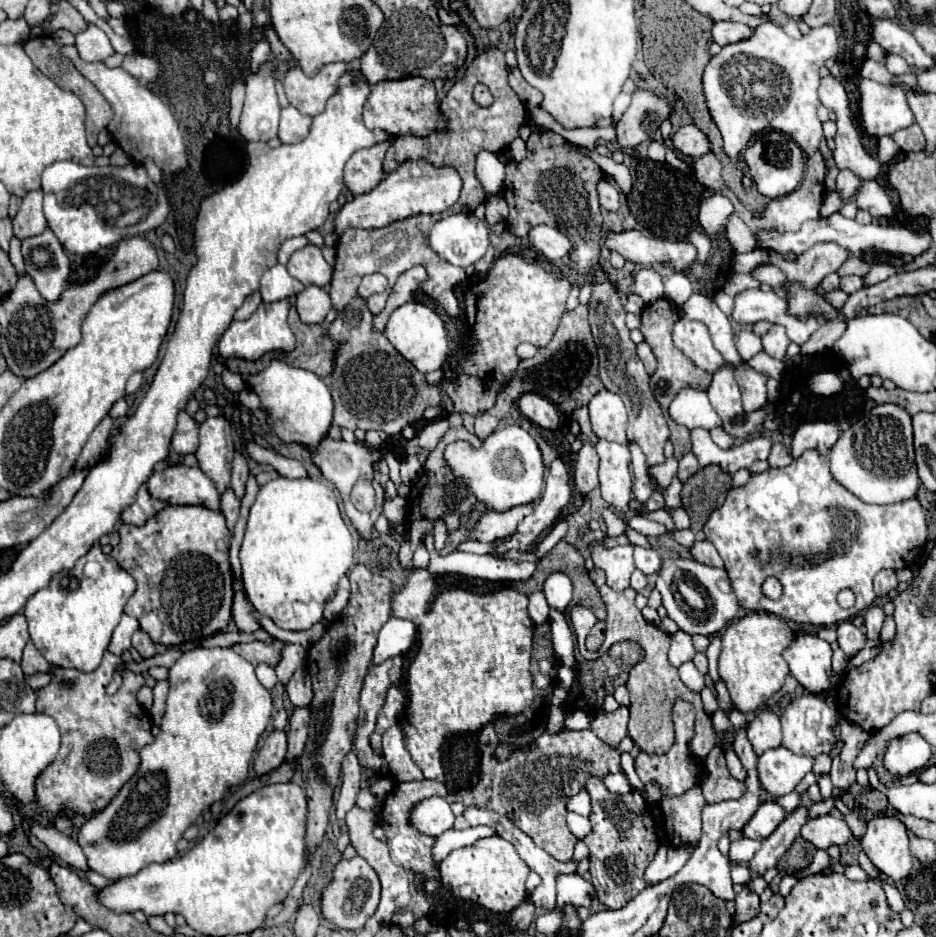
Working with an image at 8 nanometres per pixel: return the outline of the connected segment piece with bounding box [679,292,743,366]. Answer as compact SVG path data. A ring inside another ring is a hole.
M691 294L691 298L679 308L681 316L685 320L699 320L707 326L713 346L721 352L721 356L725 358L725 362L729 362L731 366L739 366L743 364L741 356L735 350L735 340L733 340L733 330L731 330L731 322L729 318L719 310L719 306L715 304L715 298L705 296L705 294Z

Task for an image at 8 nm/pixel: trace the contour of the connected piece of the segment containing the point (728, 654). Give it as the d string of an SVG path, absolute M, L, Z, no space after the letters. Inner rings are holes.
M751 612L737 622L729 624L723 634L723 650L719 656L719 676L725 682L733 706L743 714L757 712L769 696L773 696L785 682L789 666L781 652L793 642L795 632L785 620L767 614Z

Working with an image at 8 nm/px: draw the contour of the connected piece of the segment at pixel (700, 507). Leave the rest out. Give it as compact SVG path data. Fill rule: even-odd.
M719 466L701 468L693 474L681 490L681 502L691 516L691 530L699 532L713 510L725 502L725 494L731 490L731 476Z

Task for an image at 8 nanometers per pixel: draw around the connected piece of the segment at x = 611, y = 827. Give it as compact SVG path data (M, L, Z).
M589 780L587 792L591 796L593 814L589 818L591 832L583 840L589 846L591 882L597 888L599 902L605 904L607 910L619 910L645 888L643 872L659 848L655 820L641 794L639 800L623 800L607 792L601 780Z

